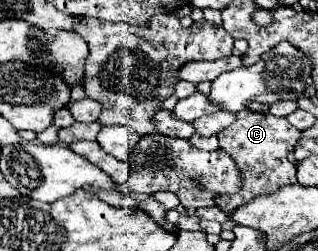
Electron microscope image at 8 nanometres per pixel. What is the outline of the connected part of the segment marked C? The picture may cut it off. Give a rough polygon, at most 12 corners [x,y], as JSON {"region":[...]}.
{"region":[[238,112],[218,134],[244,184],[214,196],[232,214],[296,184],[288,160],[302,134],[270,112]]}

